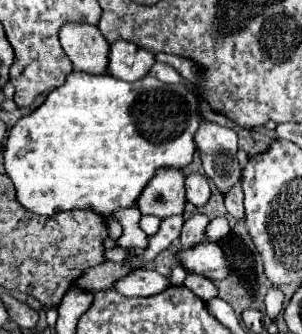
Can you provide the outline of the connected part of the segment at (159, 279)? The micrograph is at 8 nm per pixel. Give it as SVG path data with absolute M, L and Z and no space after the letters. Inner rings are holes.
M146 269L132 271L114 283L114 291L124 297L148 297L148 295L156 295L168 287L170 287L168 277L164 277L156 271L146 271Z

